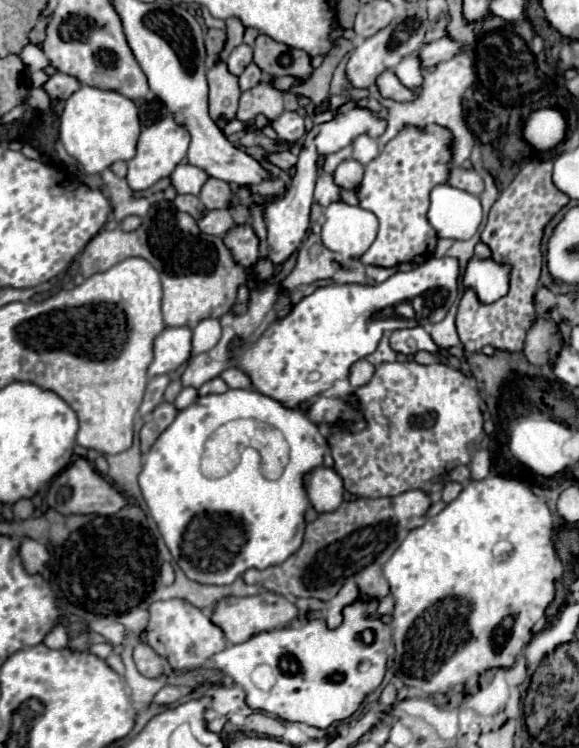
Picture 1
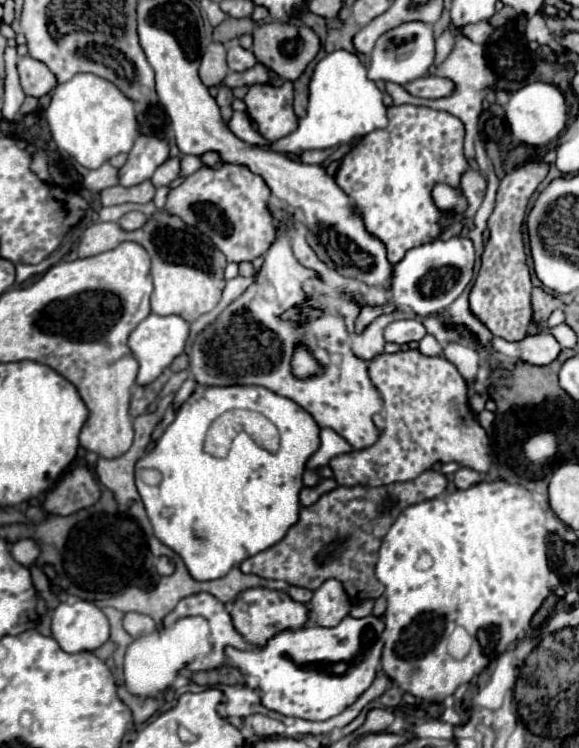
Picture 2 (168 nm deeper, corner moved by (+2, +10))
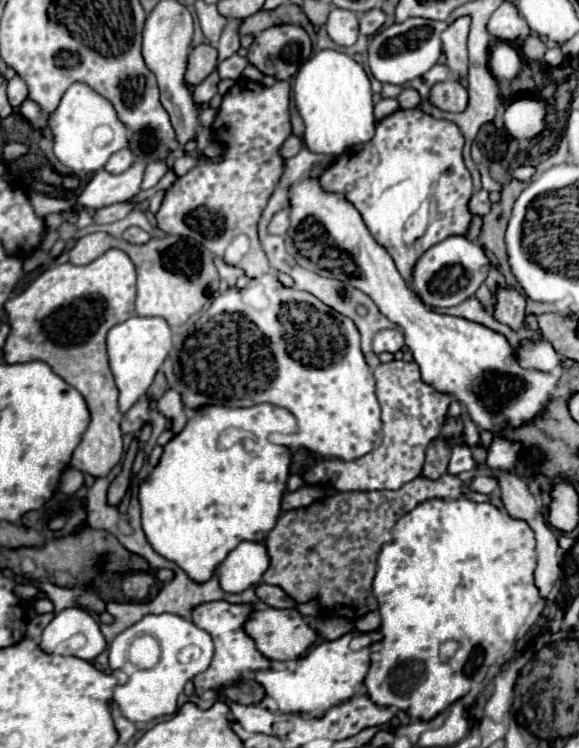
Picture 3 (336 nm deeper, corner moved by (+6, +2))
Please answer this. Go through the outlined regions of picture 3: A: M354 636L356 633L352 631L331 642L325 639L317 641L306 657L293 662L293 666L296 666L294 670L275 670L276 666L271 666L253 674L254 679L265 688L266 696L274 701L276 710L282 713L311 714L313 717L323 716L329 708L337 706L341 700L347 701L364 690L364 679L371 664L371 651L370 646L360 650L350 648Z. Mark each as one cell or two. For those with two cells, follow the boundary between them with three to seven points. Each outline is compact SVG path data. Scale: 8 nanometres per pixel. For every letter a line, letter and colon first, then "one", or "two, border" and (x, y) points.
A: one

